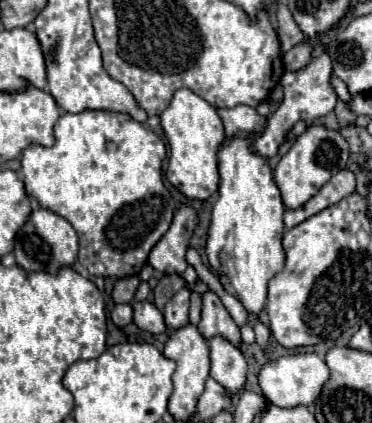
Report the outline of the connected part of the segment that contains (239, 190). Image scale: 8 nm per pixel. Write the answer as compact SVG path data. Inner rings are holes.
M258 134L224 140L218 150L220 190L218 202L212 208L208 228L210 244L206 244L206 254L210 268L218 272L224 290L238 298L250 314L260 316L268 298L268 282L284 268L286 254L282 248L284 204L272 180L270 166L248 148L254 136Z

